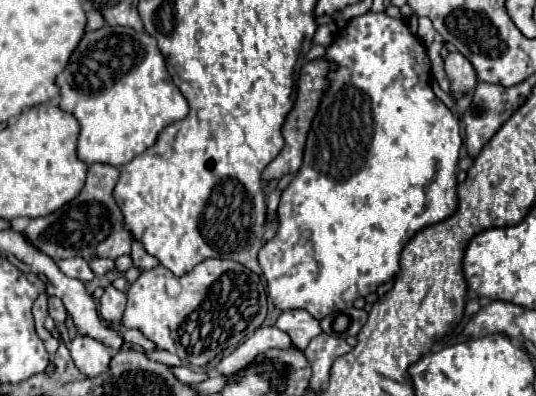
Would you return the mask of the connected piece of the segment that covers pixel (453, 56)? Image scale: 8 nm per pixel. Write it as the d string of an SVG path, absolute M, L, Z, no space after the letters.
M450 52L444 60L444 72L450 80L450 90L454 98L464 96L466 92L474 90L476 86L476 72L468 58L464 58L460 52Z

